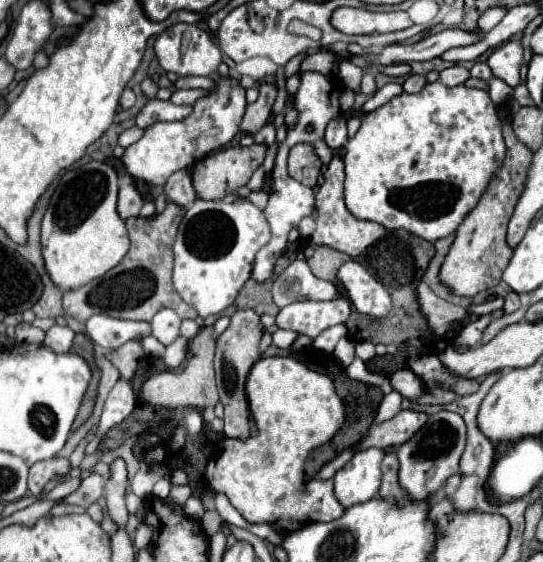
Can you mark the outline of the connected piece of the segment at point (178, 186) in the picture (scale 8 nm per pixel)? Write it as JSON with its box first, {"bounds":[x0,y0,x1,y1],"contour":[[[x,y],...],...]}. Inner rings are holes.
{"bounds":[164,170,196,210],"contour":[[[178,170],[174,172],[168,182],[164,184],[164,194],[168,198],[168,202],[188,210],[192,206],[192,202],[196,200],[192,182],[190,182],[190,172],[188,170]]]}

